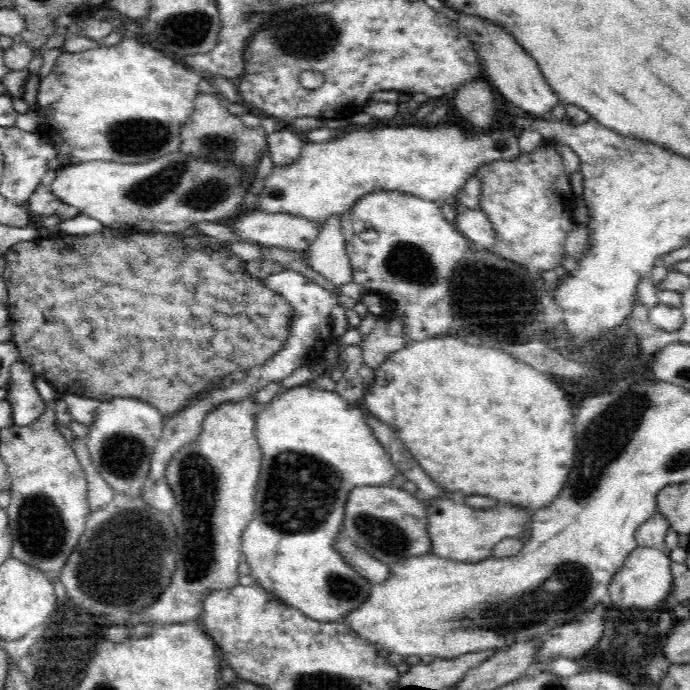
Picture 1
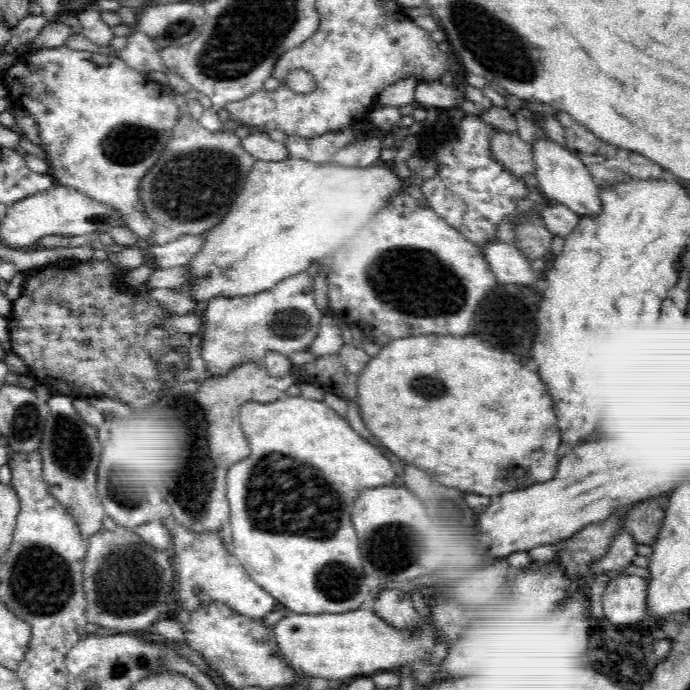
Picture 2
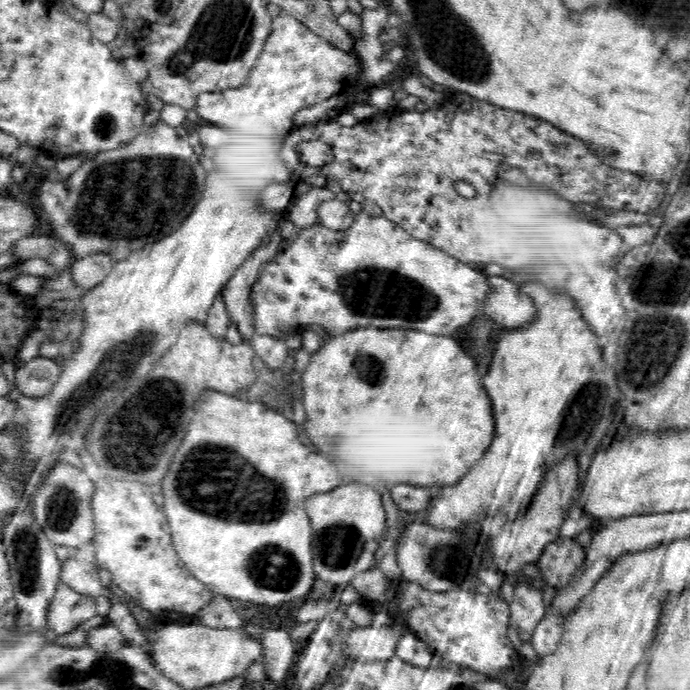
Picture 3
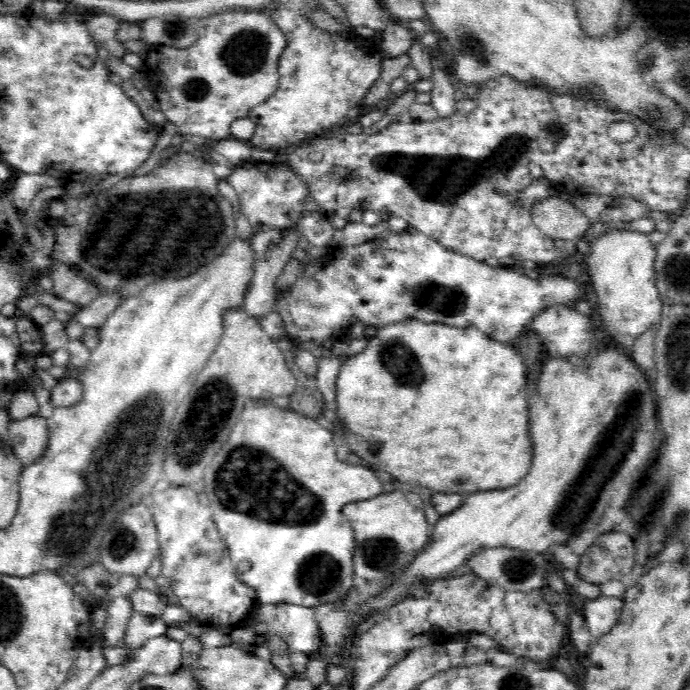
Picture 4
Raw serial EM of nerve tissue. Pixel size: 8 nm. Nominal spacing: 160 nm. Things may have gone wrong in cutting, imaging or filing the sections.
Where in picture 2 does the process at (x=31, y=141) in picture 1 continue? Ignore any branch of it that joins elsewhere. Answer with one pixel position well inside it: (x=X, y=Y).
(x=13, y=180)

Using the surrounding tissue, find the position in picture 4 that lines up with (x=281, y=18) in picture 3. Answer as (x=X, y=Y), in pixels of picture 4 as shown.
(x=304, y=28)

